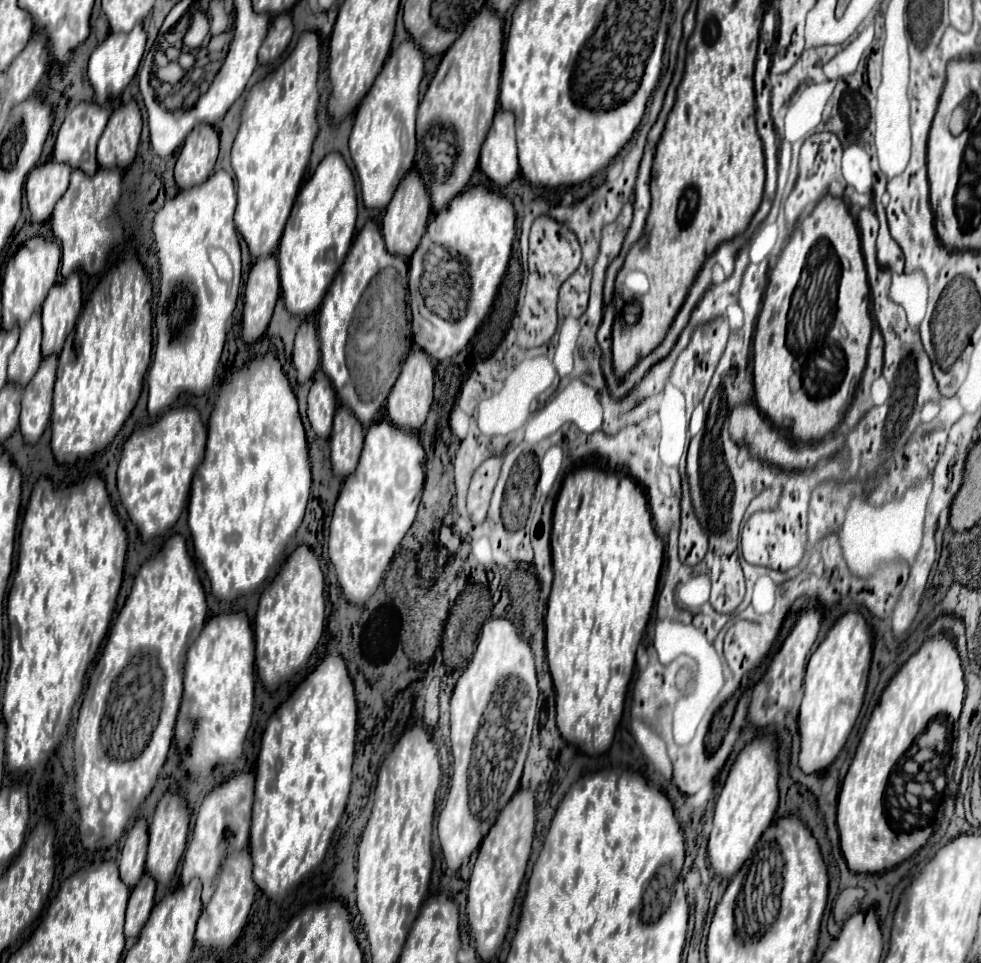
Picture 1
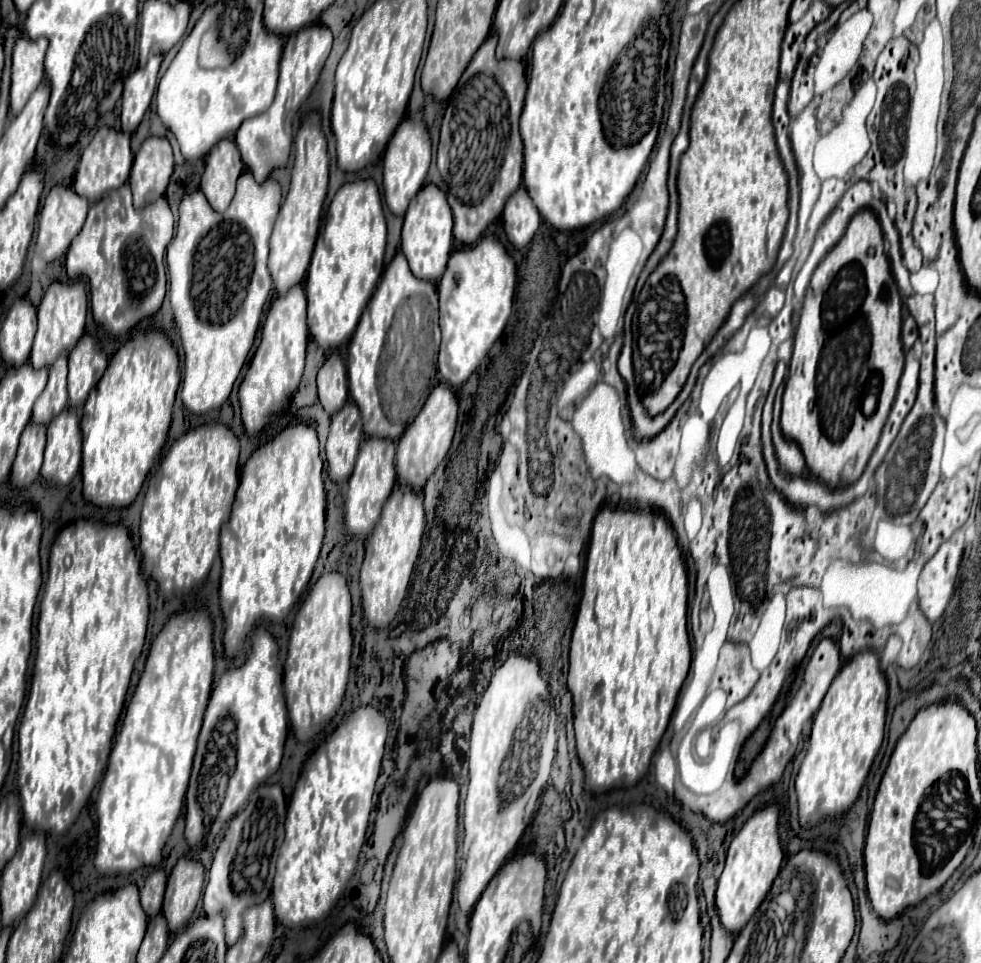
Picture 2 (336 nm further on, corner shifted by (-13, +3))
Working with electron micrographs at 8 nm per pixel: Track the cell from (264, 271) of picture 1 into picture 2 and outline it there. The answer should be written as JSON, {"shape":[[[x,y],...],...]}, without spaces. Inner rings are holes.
{"shape":[[[293,285],[287,295],[277,295],[271,301],[267,319],[261,329],[261,343],[249,363],[249,369],[239,387],[239,403],[241,403],[241,419],[245,431],[255,435],[269,421],[271,413],[289,403],[293,391],[299,385],[305,363],[307,349],[307,321],[305,321],[307,301],[301,285]]]}

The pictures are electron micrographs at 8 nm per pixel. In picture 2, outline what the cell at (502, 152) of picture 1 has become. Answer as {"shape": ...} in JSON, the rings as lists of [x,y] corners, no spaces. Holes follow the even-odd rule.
{"shape":[[[519,185],[519,189],[507,199],[503,209],[503,221],[507,239],[515,247],[521,249],[533,239],[535,231],[541,225],[541,215],[533,205],[533,199],[529,197],[525,185]]]}

